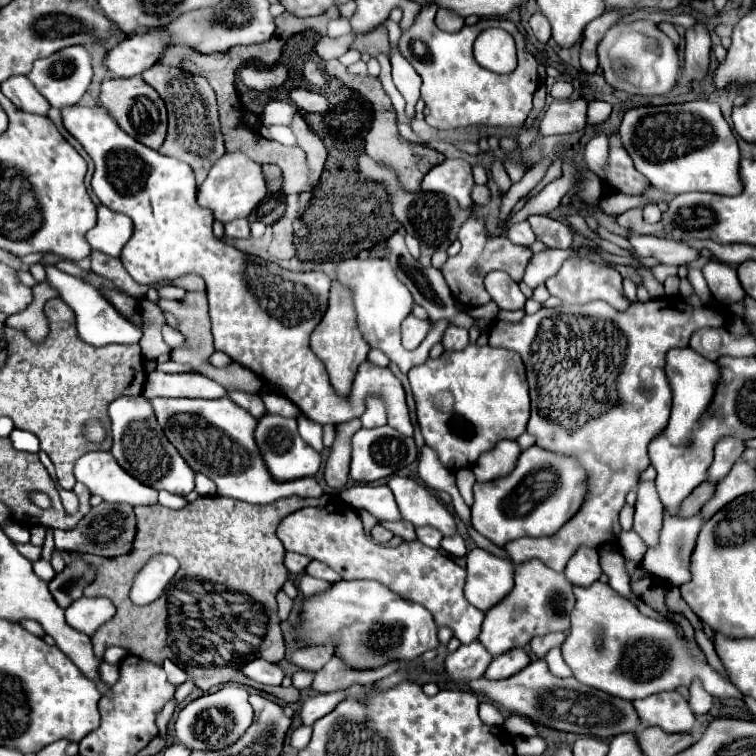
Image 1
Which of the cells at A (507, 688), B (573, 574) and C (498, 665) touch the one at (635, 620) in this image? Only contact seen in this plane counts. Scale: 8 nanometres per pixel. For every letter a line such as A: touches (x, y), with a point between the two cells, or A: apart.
A: touches (600, 689)
B: touches (584, 586)
C: apart

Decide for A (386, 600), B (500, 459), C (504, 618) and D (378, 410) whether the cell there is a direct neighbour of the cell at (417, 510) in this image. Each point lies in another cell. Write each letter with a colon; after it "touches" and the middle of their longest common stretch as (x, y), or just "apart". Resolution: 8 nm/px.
A: apart
B: apart
C: apart
D: apart

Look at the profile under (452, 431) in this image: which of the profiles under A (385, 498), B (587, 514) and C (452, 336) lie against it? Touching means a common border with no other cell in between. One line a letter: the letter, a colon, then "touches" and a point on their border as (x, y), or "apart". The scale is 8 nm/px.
A: apart
B: touches (529, 401)
C: touches (457, 349)

